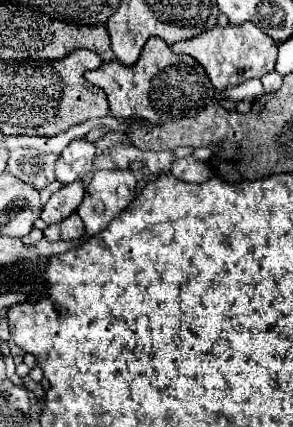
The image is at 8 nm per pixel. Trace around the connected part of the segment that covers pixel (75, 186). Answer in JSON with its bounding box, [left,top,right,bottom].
[42,181,84,225]

